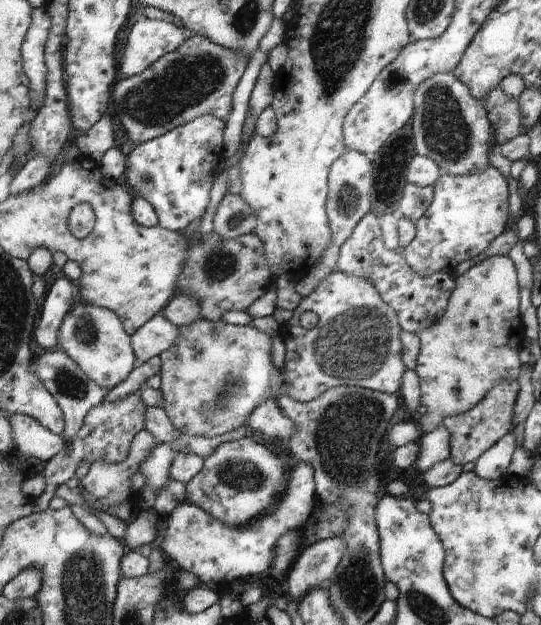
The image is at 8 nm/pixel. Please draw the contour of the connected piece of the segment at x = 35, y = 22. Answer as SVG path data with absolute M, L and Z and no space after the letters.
M42 6L33 9L31 25L24 37L22 58L24 58L24 72L29 78L30 105L41 106L47 91L45 63L45 44L51 27L50 17Z

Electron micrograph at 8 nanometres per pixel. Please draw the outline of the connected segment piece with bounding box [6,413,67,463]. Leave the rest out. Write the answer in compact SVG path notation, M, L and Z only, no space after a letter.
M26 414L6 415L12 428L12 440L16 444L17 452L46 463L54 456L66 453L67 442L62 435L53 434L38 420Z

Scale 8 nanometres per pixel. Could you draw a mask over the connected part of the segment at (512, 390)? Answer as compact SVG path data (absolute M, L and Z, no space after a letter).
M505 379L500 385L494 387L476 405L464 414L444 418L442 424L450 435L451 448L450 460L457 465L476 462L488 448L492 448L500 438L506 436L512 430L512 418L514 418L514 405L519 393L517 380Z

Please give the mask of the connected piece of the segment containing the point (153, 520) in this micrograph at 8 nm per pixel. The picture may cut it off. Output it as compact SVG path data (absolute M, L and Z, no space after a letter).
M144 509L139 512L134 522L127 524L126 534L121 538L130 550L137 550L146 544L154 543L157 538L157 523L160 516L154 509Z

